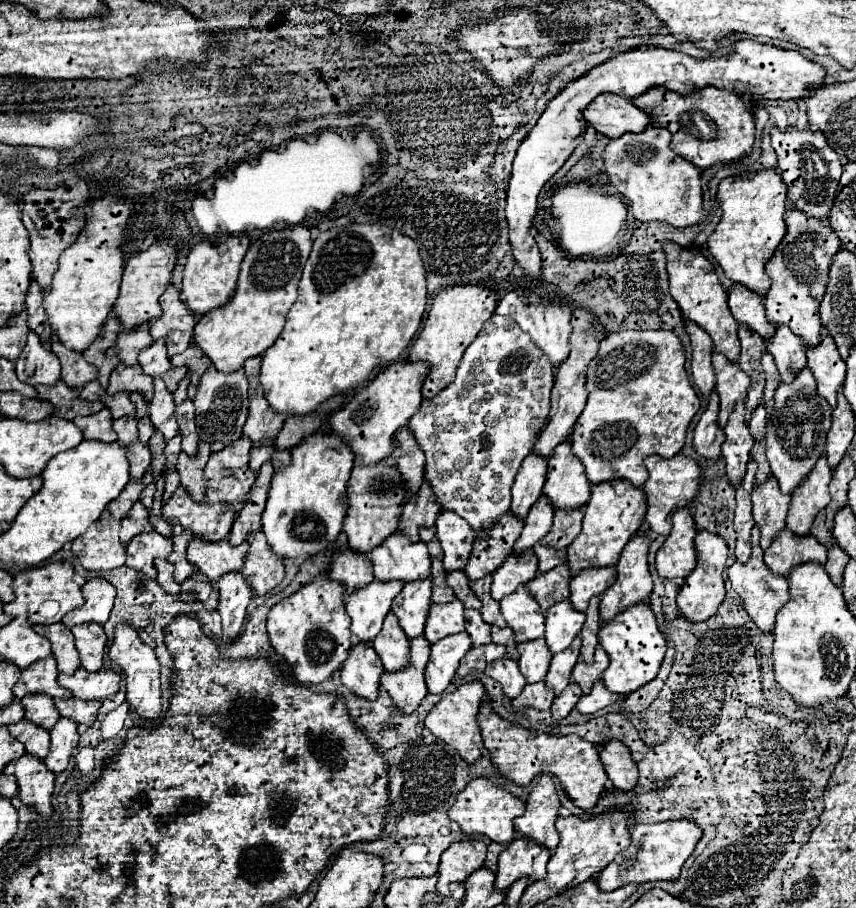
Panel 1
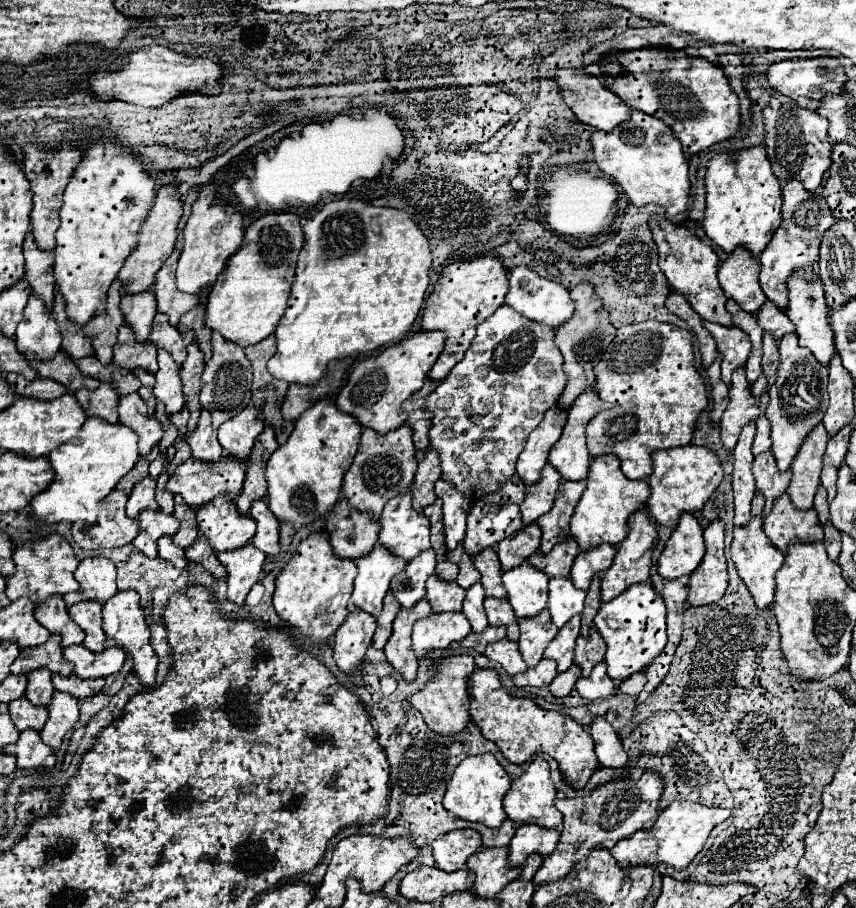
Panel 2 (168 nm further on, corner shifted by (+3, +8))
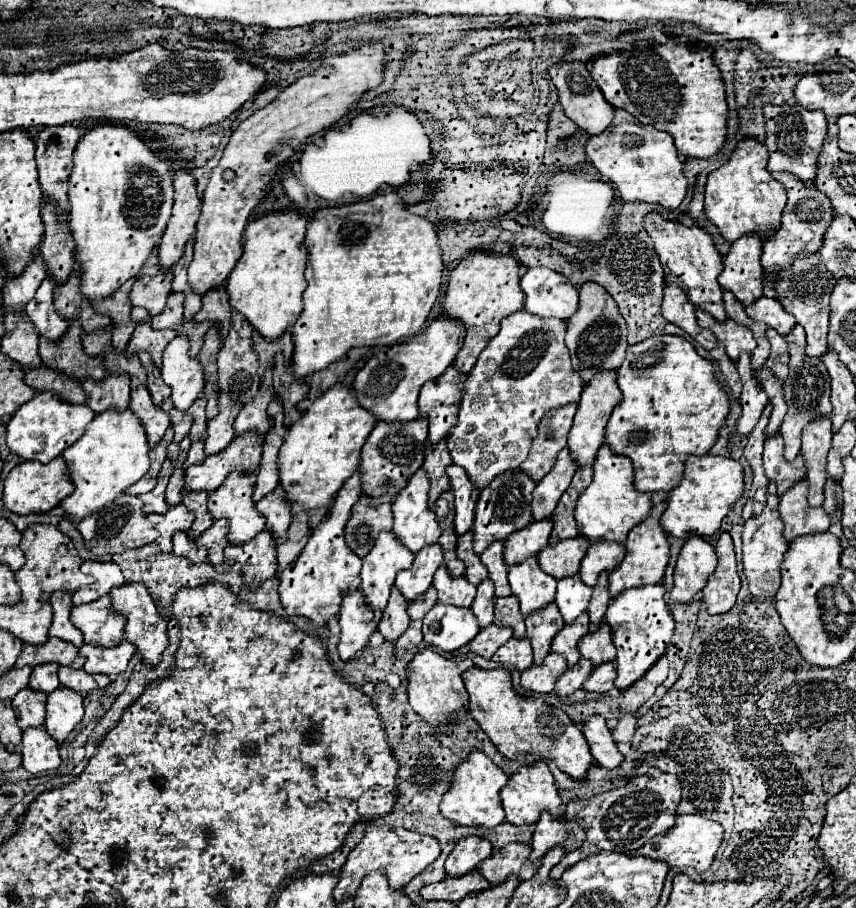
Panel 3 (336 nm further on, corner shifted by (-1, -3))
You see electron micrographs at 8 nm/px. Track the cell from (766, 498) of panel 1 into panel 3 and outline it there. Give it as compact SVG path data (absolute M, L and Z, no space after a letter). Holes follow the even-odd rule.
M775 432L773 436L767 438L765 452L763 452L763 468L767 478L777 482L779 496L805 478L805 460L801 460L801 454L793 462L785 460L781 432Z

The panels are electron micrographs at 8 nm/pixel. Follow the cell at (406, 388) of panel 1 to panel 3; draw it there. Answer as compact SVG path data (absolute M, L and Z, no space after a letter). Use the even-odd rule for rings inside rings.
M447 314L437 316L421 334L395 344L391 348L381 348L365 362L357 372L353 388L357 392L359 404L371 410L377 420L385 422L409 422L419 416L417 398L425 382L441 376L455 360L461 344L465 340L465 326Z

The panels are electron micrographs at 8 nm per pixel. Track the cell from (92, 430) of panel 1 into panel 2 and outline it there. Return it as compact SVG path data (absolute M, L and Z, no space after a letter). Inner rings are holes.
M99 385L99 389L95 389L95 391L81 389L75 393L75 397L87 417L101 417L109 423L119 421L119 415L117 415L119 395L115 393L115 389L111 385Z

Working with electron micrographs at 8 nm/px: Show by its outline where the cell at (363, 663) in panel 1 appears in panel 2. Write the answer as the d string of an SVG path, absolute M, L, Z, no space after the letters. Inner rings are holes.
M363 611L349 613L345 623L337 629L333 645L335 653L333 659L343 673L353 675L357 669L361 669L373 633L375 633L375 617Z

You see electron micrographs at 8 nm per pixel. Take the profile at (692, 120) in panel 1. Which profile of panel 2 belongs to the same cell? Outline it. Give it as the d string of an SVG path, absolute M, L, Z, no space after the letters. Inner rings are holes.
M651 47L611 53L605 61L617 61L625 69L623 77L607 77L605 85L631 109L659 117L665 125L669 125L687 155L695 155L715 143L731 139L739 131L739 99L729 87L729 81L719 65L699 57L691 59L679 51L671 53Z

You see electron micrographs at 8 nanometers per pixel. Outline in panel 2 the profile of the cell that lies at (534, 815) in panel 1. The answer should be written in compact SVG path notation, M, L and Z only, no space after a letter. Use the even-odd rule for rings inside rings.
M535 757L527 771L511 783L511 789L503 799L503 807L507 817L517 823L533 823L545 829L557 829L561 825L561 813L555 807L555 787L549 777L549 765L545 759Z

